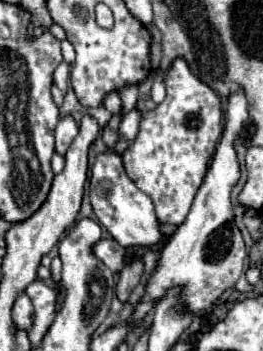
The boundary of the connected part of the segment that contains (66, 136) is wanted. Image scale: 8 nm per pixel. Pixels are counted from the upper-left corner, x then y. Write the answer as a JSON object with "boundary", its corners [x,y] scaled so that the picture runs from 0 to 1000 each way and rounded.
{"boundary":[[[262,328],[262,333],[240,333],[240,339],[217,350],[217,362],[209,362],[209,430],[217,430],[224,442],[247,447],[247,436],[255,436],[255,425],[262,425],[270,402],[278,402],[285,385],[293,385],[293,373],[300,373],[300,362],[293,362],[293,350],[278,345],[270,328]]]}

